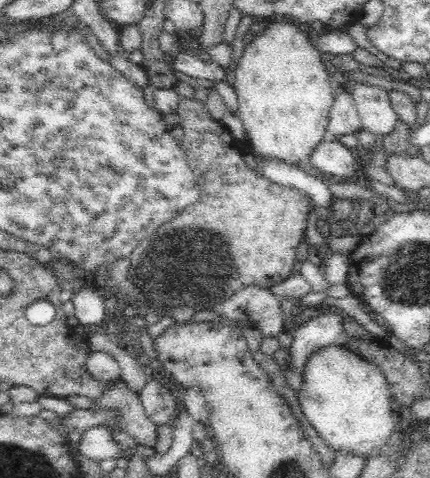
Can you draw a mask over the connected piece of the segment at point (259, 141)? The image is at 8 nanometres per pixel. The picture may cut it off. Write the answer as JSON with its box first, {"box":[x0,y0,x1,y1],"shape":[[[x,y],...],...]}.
{"box":[230,19,334,165],"shape":[[[269,19],[263,34],[255,36],[236,62],[230,84],[237,94],[237,113],[243,123],[246,148],[260,160],[281,160],[284,164],[301,165],[308,162],[318,144],[326,140],[328,118],[334,100],[330,74],[321,63],[321,51],[311,43],[299,24],[285,19]]]}

